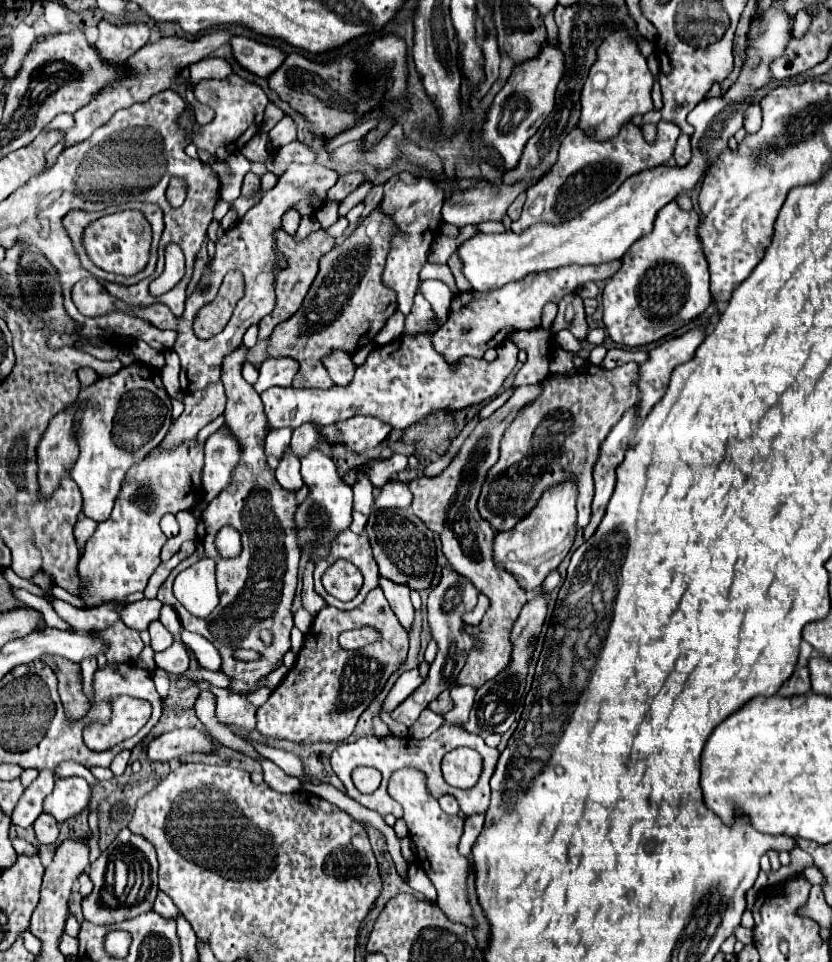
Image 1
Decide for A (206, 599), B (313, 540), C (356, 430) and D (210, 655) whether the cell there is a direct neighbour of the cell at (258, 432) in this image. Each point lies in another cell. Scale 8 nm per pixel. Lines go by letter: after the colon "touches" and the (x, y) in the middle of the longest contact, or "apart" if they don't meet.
A: touches (216, 587)
B: touches (296, 530)
C: apart
D: touches (209, 642)

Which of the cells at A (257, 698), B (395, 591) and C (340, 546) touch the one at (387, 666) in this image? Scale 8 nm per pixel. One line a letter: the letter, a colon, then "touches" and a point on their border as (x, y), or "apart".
A: touches (266, 700)
B: touches (393, 610)
C: touches (356, 606)

